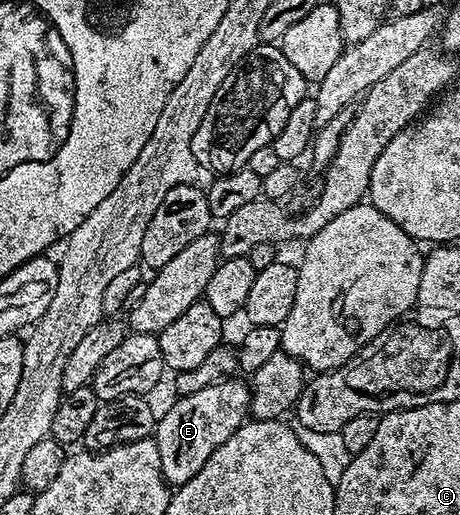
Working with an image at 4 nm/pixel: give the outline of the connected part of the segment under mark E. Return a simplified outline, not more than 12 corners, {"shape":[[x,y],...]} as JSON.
{"shape":[[238,377],[161,412],[152,438],[177,489],[247,422]]}

